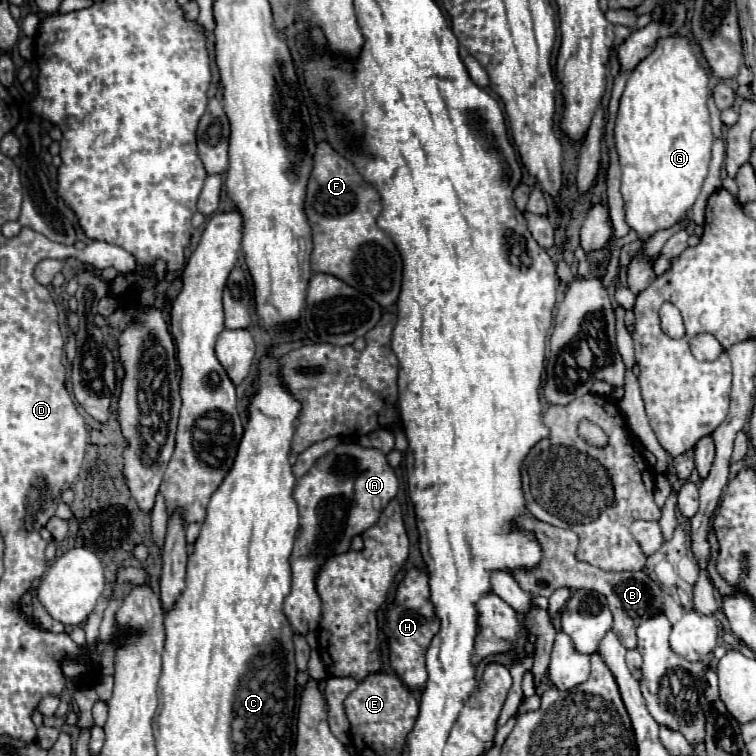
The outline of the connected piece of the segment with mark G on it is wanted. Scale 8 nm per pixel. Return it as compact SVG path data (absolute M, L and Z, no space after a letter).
M670 36L658 40L656 50L644 58L632 72L626 82L626 88L620 98L620 108L616 114L614 142L620 158L620 194L624 198L626 224L636 230L642 242L648 242L654 232L672 228L692 210L704 178L708 176L710 154L712 154L712 130L708 114L708 72L700 66L700 56L694 52L690 40L682 36Z

